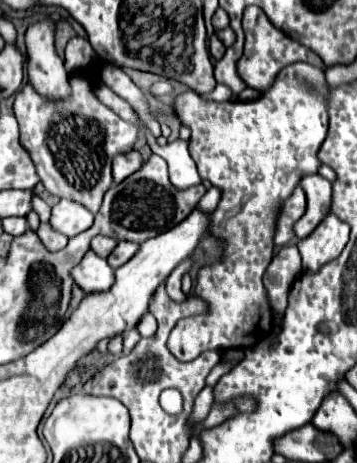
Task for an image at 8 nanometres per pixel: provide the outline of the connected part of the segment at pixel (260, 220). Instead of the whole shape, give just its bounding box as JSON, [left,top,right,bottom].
[169,62,327,362]

